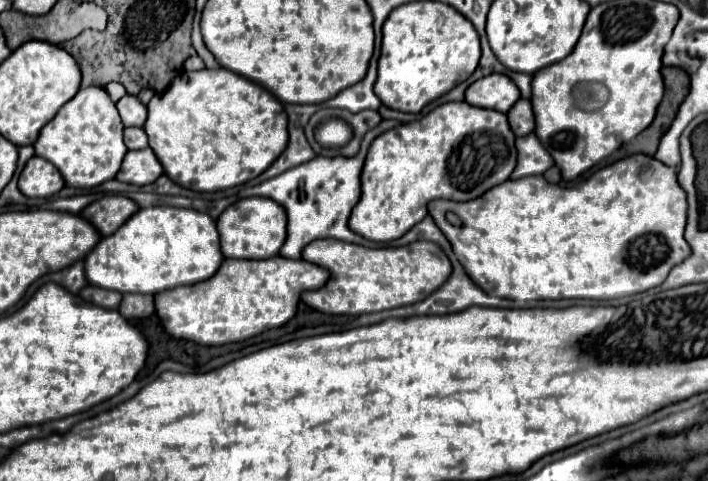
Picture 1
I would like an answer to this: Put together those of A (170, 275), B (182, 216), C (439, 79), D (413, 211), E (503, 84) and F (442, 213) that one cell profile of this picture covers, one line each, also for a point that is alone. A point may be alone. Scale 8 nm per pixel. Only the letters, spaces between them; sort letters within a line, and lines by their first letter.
A B
C
D
E
F

